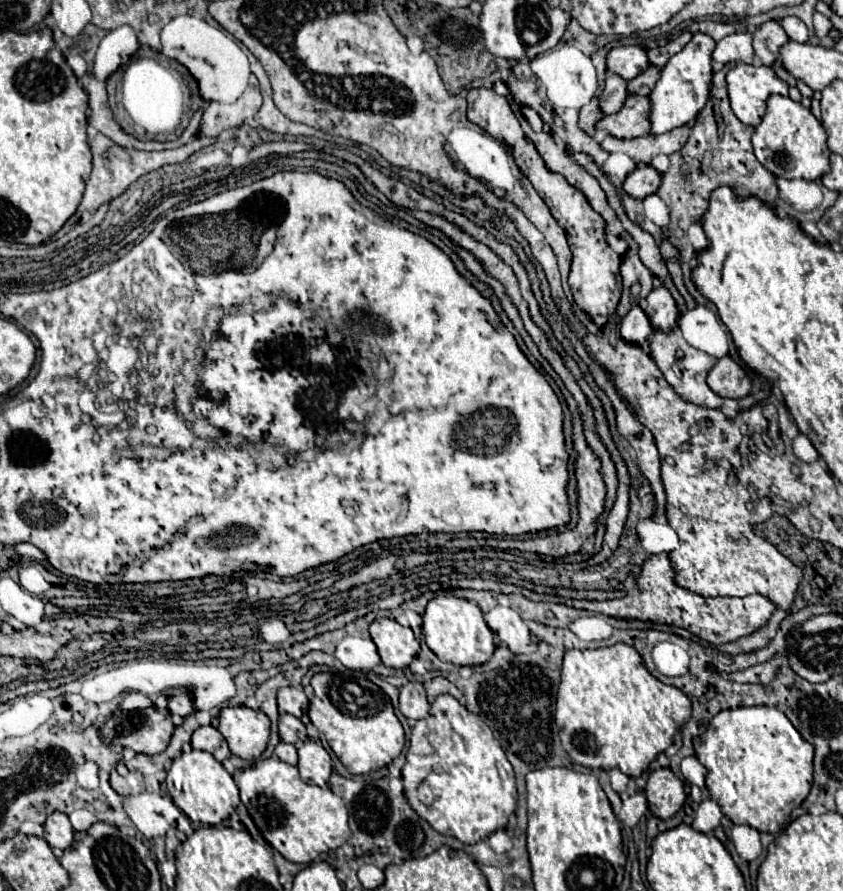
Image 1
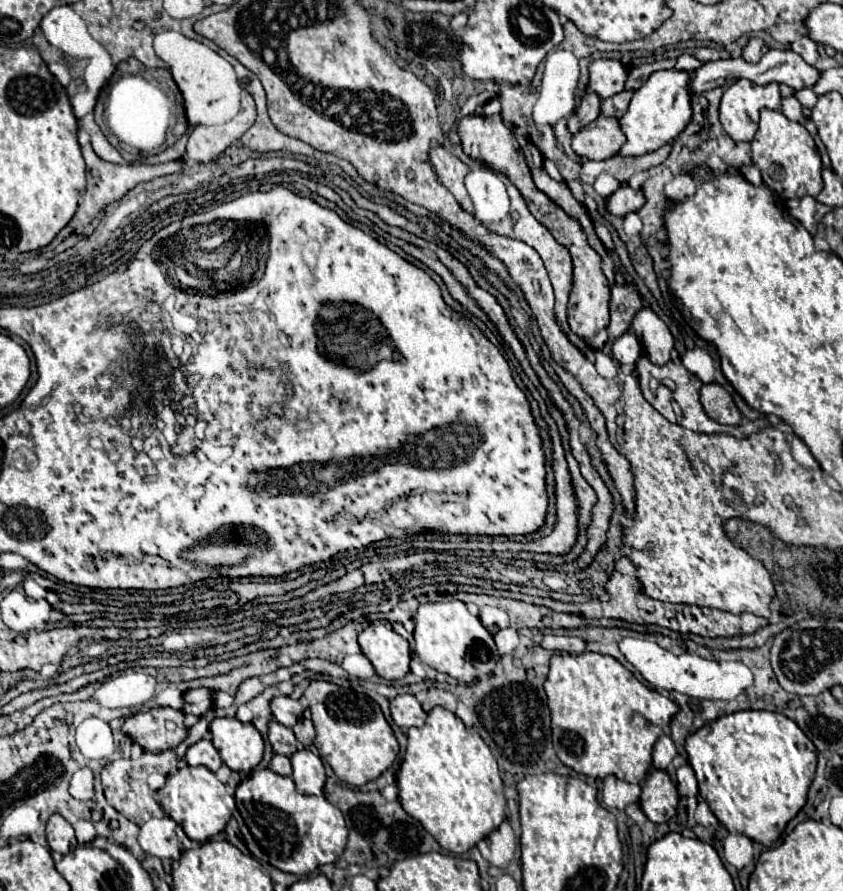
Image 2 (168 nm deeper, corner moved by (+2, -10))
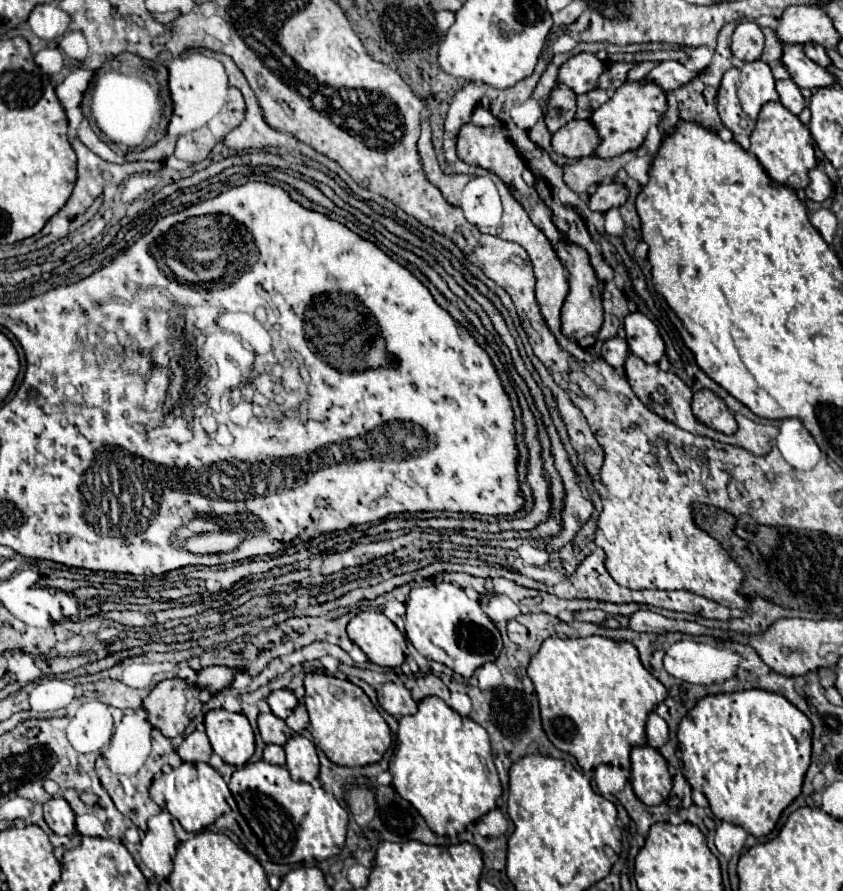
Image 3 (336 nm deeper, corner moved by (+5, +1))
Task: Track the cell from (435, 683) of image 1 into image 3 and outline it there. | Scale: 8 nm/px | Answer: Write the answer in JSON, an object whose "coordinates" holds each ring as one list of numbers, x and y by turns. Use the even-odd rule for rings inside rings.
{"coordinates":[[429,674,423,678,417,678,416,685,411,689,412,698,418,702,427,696,439,696,441,700,449,700,449,688,441,682,441,678]]}

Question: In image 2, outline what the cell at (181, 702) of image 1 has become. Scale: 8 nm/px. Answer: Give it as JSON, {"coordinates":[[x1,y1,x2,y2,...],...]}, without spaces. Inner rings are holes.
{"coordinates":[[200,687,200,689,192,689,192,691,186,691,184,695,184,713,186,715,204,715,208,709,212,709,212,703,214,703,214,691,212,689,206,689,206,687]]}

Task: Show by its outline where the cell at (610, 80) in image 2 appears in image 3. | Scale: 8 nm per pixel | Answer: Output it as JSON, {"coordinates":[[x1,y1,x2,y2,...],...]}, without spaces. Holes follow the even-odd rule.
{"coordinates":[[581,52,569,58,559,70,559,84,573,88,577,94,591,92,599,86,599,76,607,70,607,64,595,54]]}

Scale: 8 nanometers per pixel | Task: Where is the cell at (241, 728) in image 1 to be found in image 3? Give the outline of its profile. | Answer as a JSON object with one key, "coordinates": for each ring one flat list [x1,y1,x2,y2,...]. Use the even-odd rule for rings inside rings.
{"coordinates":[[223,708,209,710,205,714,205,728,207,728,207,736,209,736,209,742,215,750,215,754,219,754,223,762,233,764,233,766,243,766,253,756,255,734,253,734,253,728,251,728,249,720,243,714,233,714,233,712,227,712]]}

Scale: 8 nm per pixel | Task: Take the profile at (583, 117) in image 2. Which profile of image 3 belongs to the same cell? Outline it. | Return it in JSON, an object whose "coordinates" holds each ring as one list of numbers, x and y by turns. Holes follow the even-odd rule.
{"coordinates":[[557,86,551,92,551,100,547,104,545,124,551,132,557,132,569,120,573,120,577,112,577,94,567,86]]}

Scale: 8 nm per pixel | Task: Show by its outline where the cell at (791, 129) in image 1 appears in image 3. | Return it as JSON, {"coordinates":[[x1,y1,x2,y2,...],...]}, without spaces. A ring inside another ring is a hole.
{"coordinates":[[767,102,757,118,757,126,751,134,751,148,749,148,771,180,785,184,789,188,805,188,809,184,809,170,815,168,817,160,813,154,811,132,801,120,791,114,781,102]]}

